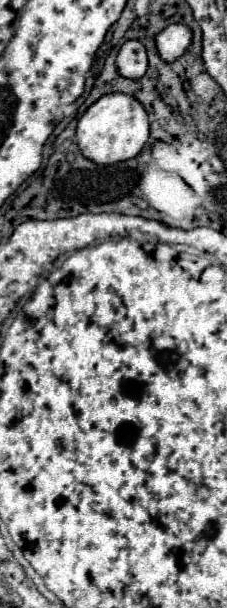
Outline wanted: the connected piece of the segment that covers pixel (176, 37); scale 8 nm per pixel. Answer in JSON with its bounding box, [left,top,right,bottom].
[156,23,192,61]

